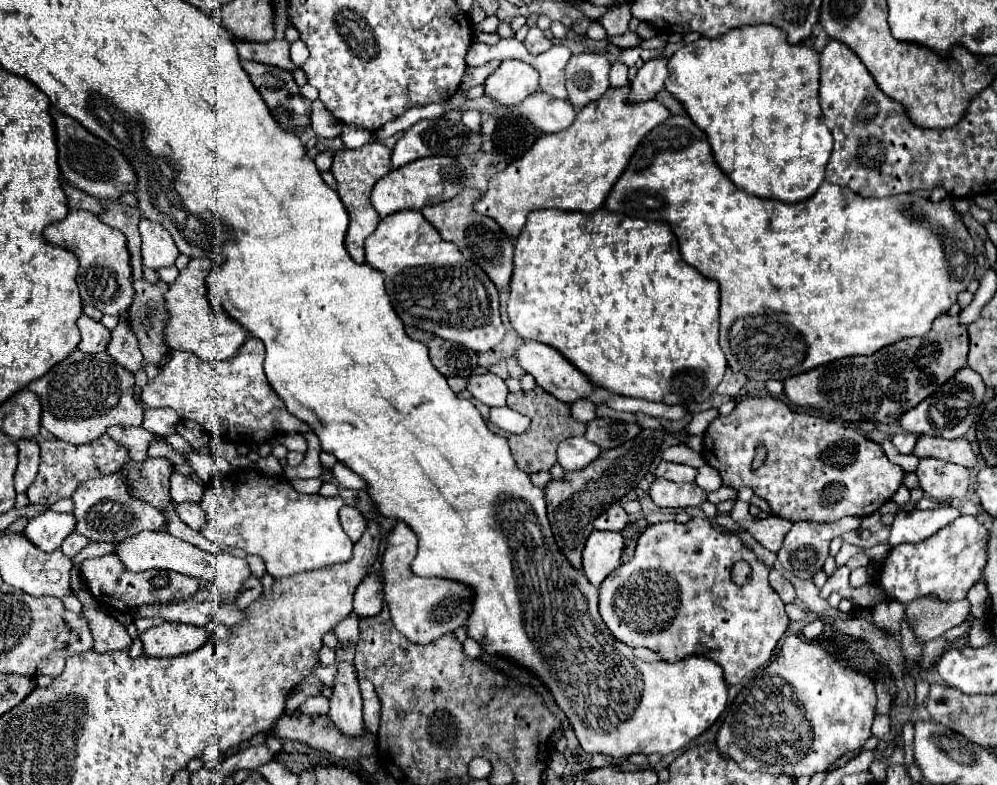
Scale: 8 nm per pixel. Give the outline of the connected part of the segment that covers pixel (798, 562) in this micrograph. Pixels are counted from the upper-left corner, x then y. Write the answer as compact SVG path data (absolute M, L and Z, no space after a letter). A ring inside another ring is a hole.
M844 517L844 519L838 519L834 523L812 523L812 521L798 521L792 525L792 529L786 533L784 541L782 541L782 547L778 551L778 561L780 565L794 573L796 577L800 579L812 579L812 575L822 569L824 565L824 559L828 557L828 545L834 537L840 537L842 533L846 531L852 531L852 529L858 529L862 525L862 519L860 517Z

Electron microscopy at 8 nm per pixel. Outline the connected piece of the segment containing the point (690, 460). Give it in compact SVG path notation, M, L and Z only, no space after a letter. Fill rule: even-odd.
M682 443L668 447L668 449L662 453L662 459L664 459L664 461L672 461L672 463L682 463L682 465L692 465L692 467L696 467L696 469L702 467L702 465L706 465L706 461L702 459L700 453L688 449L688 447L682 445Z

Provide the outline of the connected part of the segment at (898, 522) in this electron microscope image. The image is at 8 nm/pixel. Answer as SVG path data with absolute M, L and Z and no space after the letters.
M954 507L926 509L926 511L914 509L910 513L902 511L896 515L896 519L892 523L890 545L920 543L920 541L932 537L944 525L950 525L956 517L960 517L960 511Z

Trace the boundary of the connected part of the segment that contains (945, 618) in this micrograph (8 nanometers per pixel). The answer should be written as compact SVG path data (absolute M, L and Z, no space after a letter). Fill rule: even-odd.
M922 597L906 605L906 619L922 641L936 639L944 631L962 625L970 615L970 601L936 601L936 597Z

